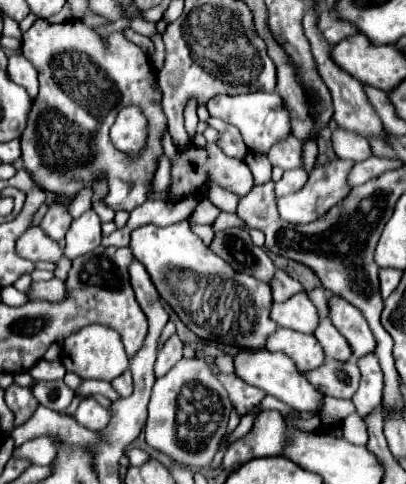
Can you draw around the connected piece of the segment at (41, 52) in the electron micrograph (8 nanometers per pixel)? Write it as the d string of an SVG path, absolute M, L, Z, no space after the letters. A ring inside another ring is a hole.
M42 18L24 32L22 54L40 72L40 94L22 134L22 160L32 180L44 190L76 196L102 170L110 186L108 206L132 212L136 204L146 200L146 184L156 172L156 158L162 154L160 134L166 130L166 116L160 108L162 94L150 84L152 66L148 58L122 32L114 32L104 40L82 20L48 24ZM128 104L142 108L148 120L150 146L142 148L138 156L118 152L108 136L118 112Z

